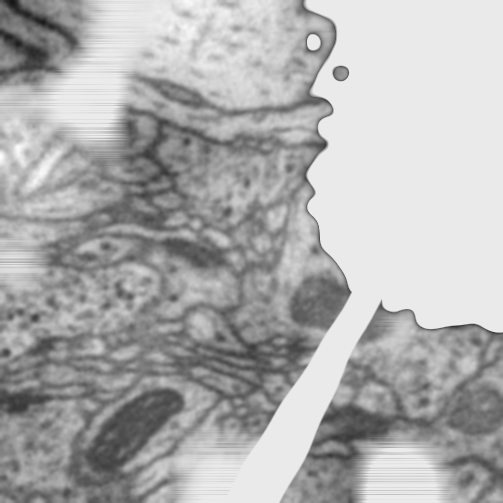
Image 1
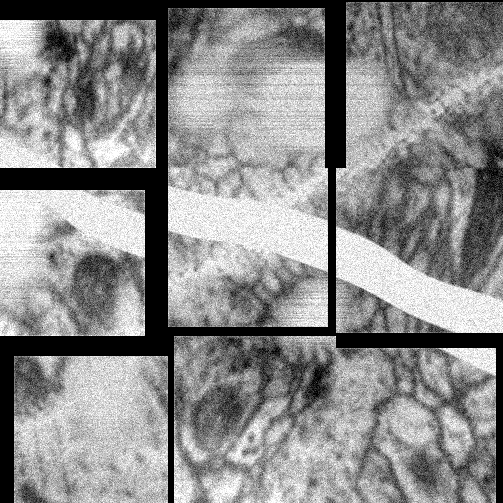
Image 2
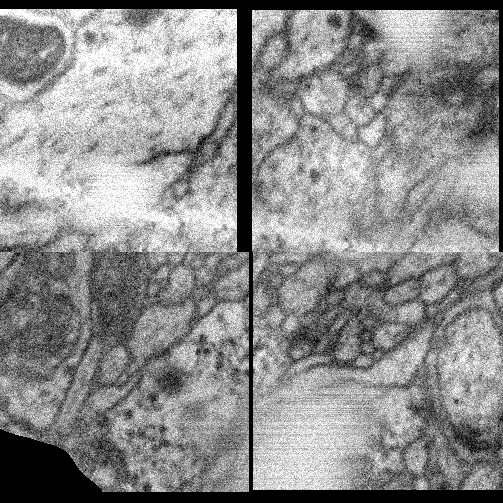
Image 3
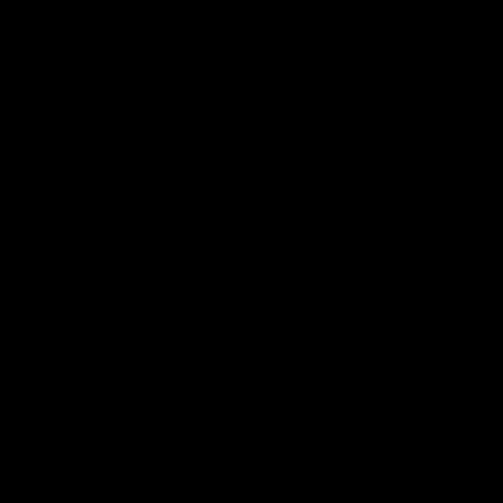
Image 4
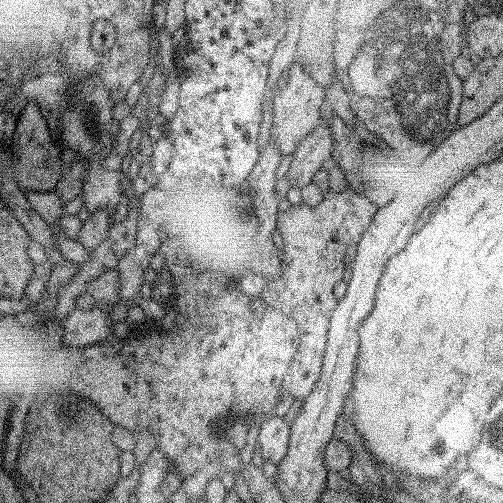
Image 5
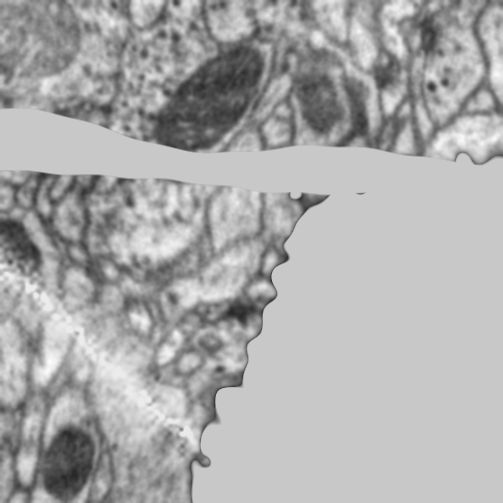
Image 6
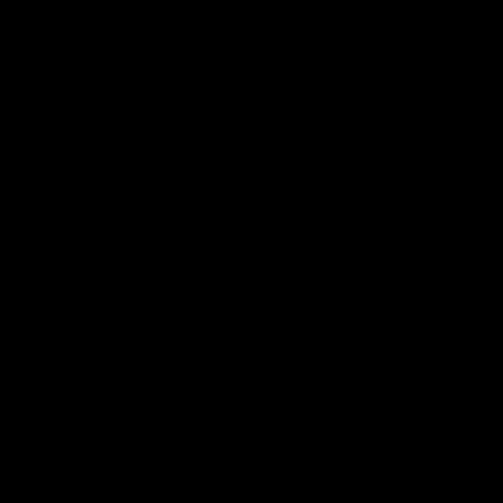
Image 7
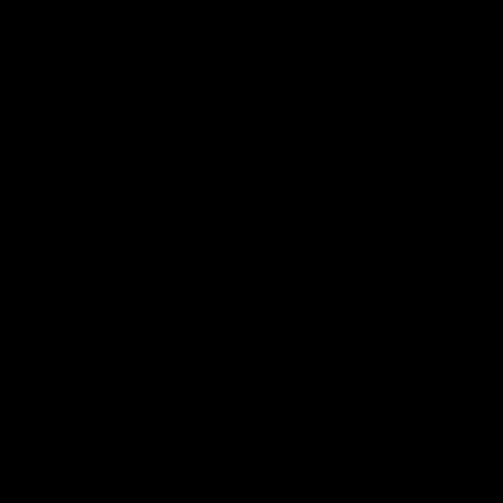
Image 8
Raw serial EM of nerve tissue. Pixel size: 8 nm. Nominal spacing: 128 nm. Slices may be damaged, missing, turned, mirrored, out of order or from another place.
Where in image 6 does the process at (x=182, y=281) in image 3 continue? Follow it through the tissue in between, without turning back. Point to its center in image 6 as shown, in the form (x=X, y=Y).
(x=226, y=279)

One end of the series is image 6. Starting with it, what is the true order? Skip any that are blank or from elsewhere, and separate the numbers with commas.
6, 2, 3, 5, 1

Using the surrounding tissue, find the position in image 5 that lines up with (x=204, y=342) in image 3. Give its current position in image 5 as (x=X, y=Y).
(x=237, y=144)

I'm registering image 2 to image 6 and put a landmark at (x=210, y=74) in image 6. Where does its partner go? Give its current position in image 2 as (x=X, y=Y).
(x=312, y=50)

